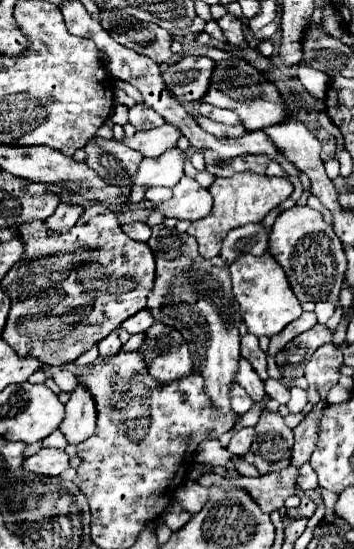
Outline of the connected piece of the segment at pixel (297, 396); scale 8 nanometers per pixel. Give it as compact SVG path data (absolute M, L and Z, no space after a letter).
M292 387L290 393L292 393L292 397L290 397L290 401L288 401L286 407L290 409L290 413L300 413L300 411L306 407L306 403L308 403L306 391L302 391L302 389L298 389L298 387Z

